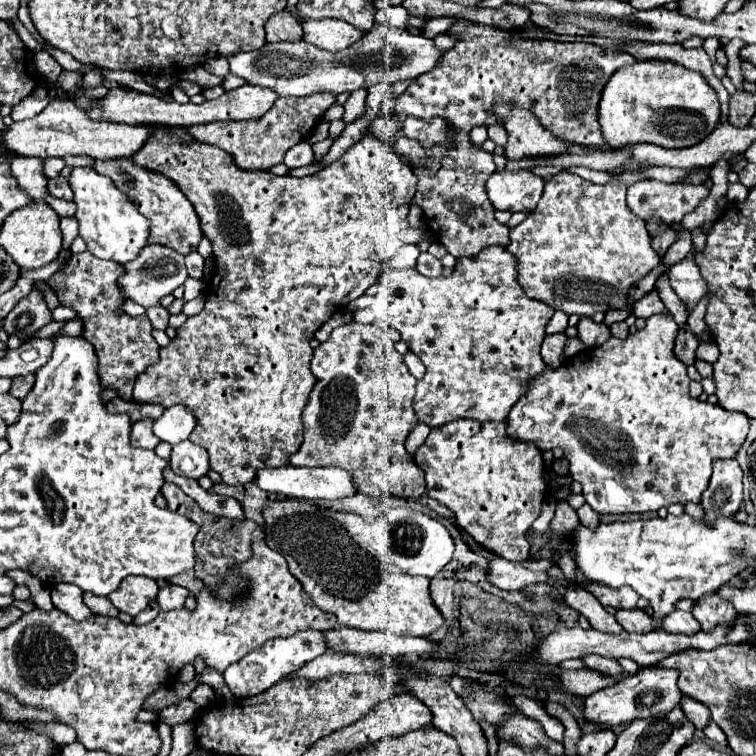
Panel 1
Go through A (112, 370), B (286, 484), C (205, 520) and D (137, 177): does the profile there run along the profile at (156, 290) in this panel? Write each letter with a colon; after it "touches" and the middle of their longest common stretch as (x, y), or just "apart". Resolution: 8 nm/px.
A: touches (117, 283)
B: apart
C: apart
D: touches (167, 247)

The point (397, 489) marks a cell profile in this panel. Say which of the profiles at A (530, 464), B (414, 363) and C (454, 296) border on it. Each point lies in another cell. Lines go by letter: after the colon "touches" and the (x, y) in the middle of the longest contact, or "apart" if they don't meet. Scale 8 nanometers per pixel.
A: touches (423, 472)
B: touches (407, 368)
C: touches (412, 401)

